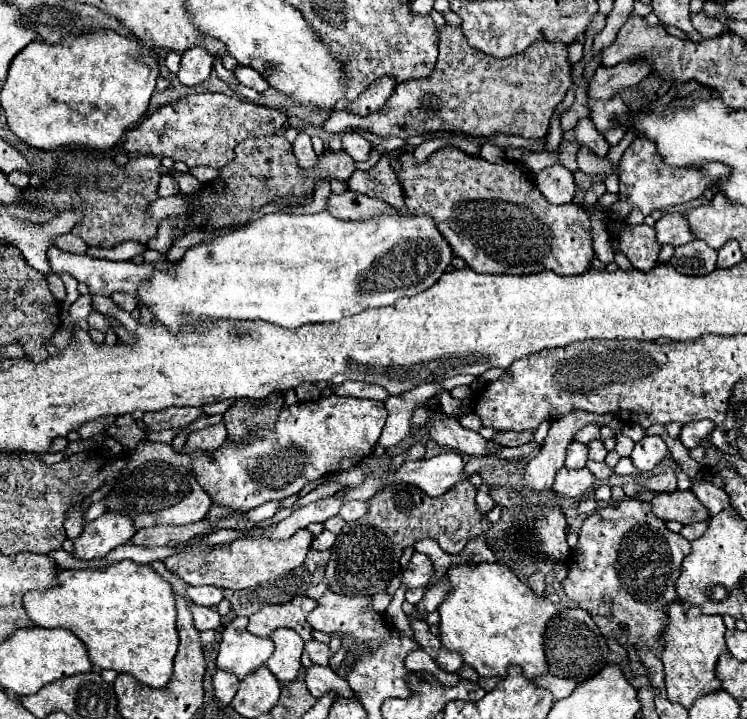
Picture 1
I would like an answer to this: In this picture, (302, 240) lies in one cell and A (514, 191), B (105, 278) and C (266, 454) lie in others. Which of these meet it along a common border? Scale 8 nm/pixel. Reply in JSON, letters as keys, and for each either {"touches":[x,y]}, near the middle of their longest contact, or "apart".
{"A":{"touches":[435,227]},"B":{"touches":[149,276]},"C":"apart"}

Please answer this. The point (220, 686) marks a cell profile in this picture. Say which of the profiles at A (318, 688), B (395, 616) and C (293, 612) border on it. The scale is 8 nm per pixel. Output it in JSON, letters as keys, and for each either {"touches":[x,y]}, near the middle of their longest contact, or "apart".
{"A":"apart","B":"apart","C":"apart"}

